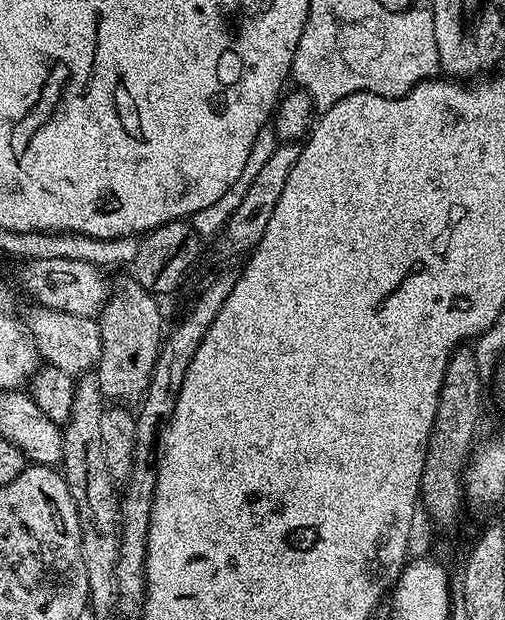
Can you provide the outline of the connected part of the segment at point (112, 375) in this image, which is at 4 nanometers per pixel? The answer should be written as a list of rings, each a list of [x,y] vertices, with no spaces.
[[[126,281],[125,289],[114,288],[110,292],[109,300],[96,318],[101,336],[101,358],[96,363],[95,376],[101,393],[113,403],[137,403],[145,396],[163,340],[158,298],[148,293],[138,281]]]

